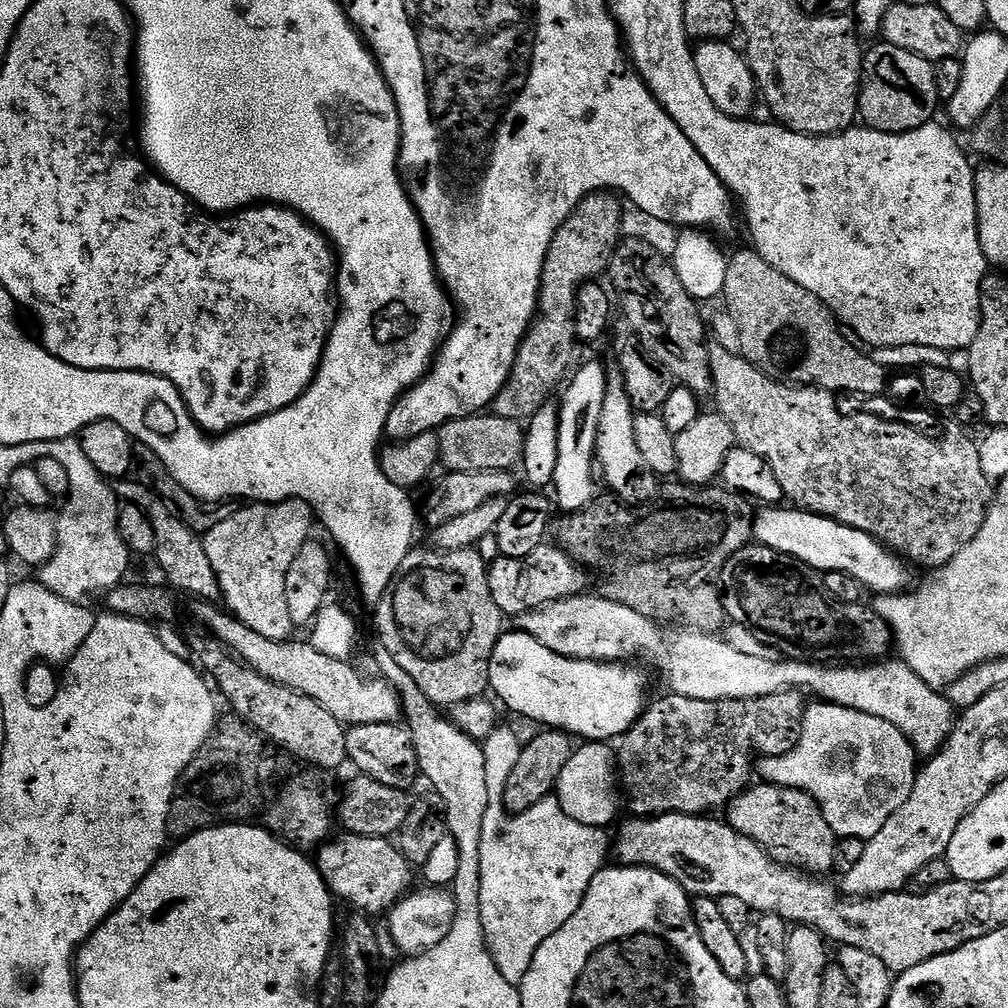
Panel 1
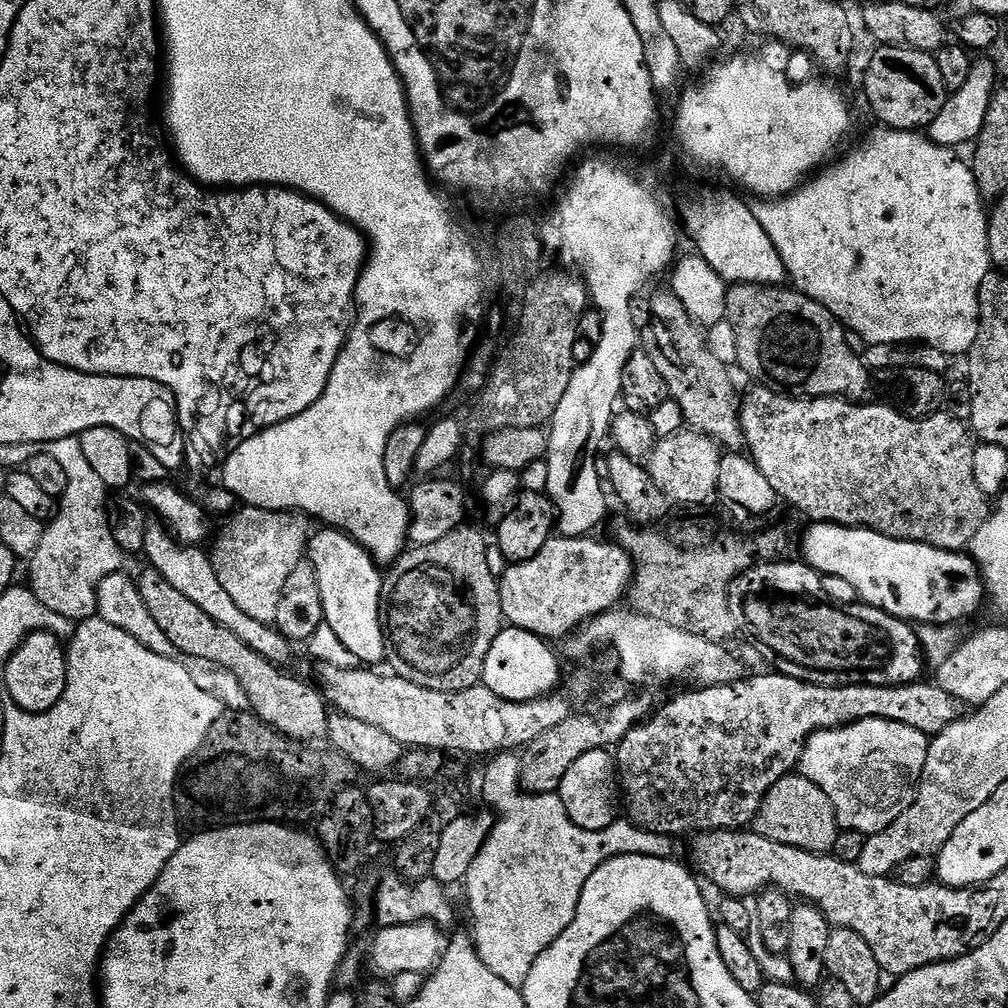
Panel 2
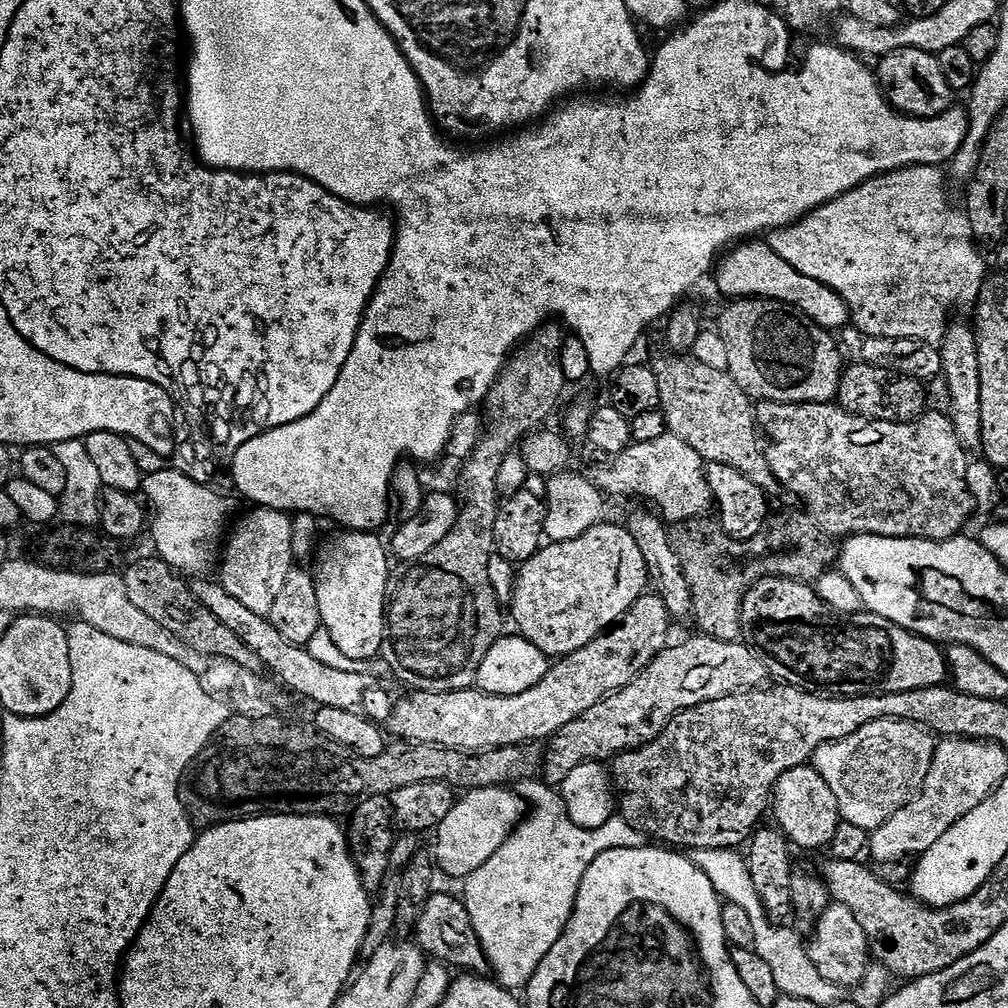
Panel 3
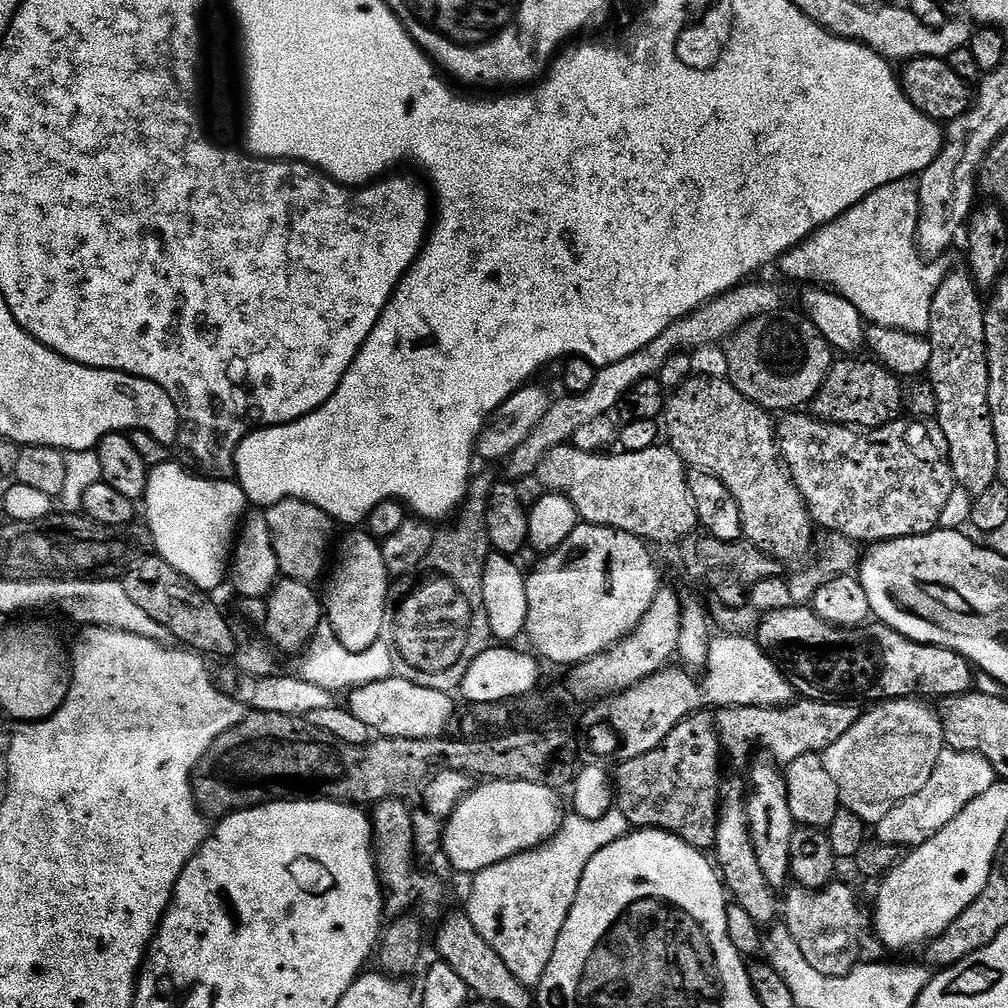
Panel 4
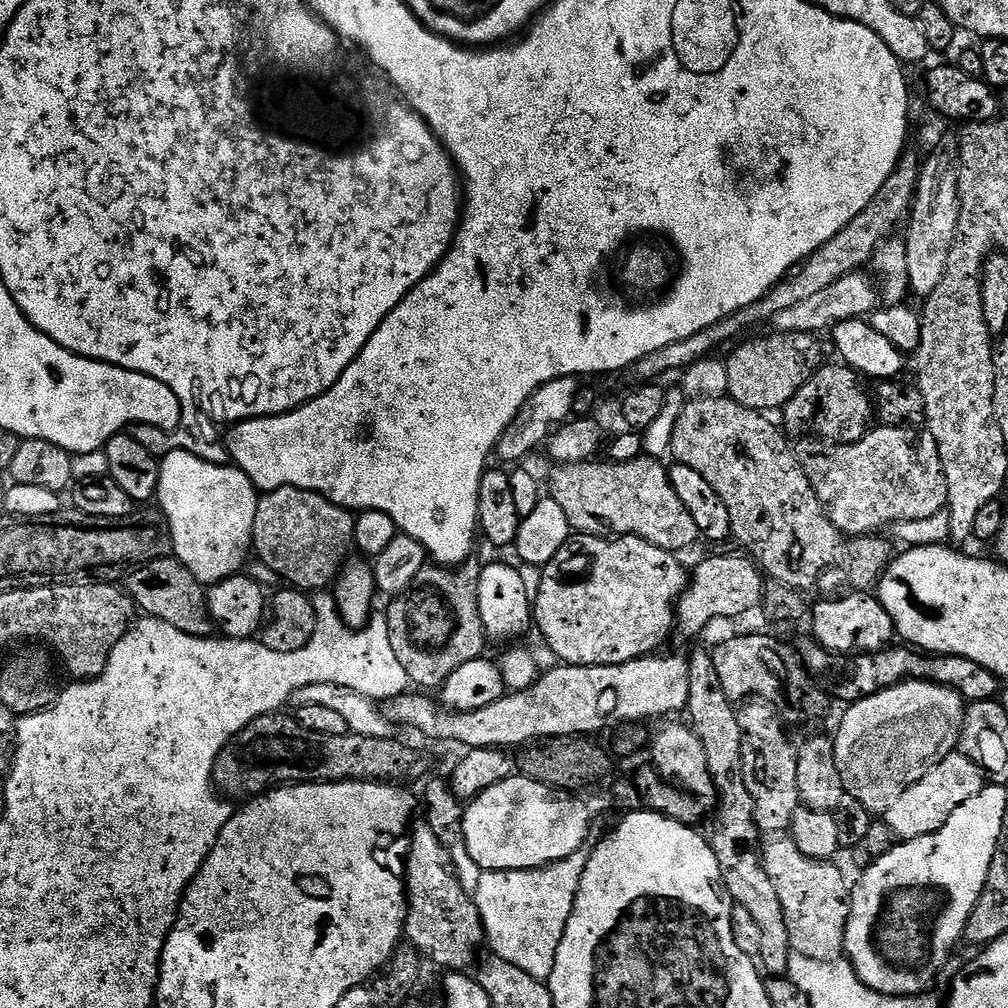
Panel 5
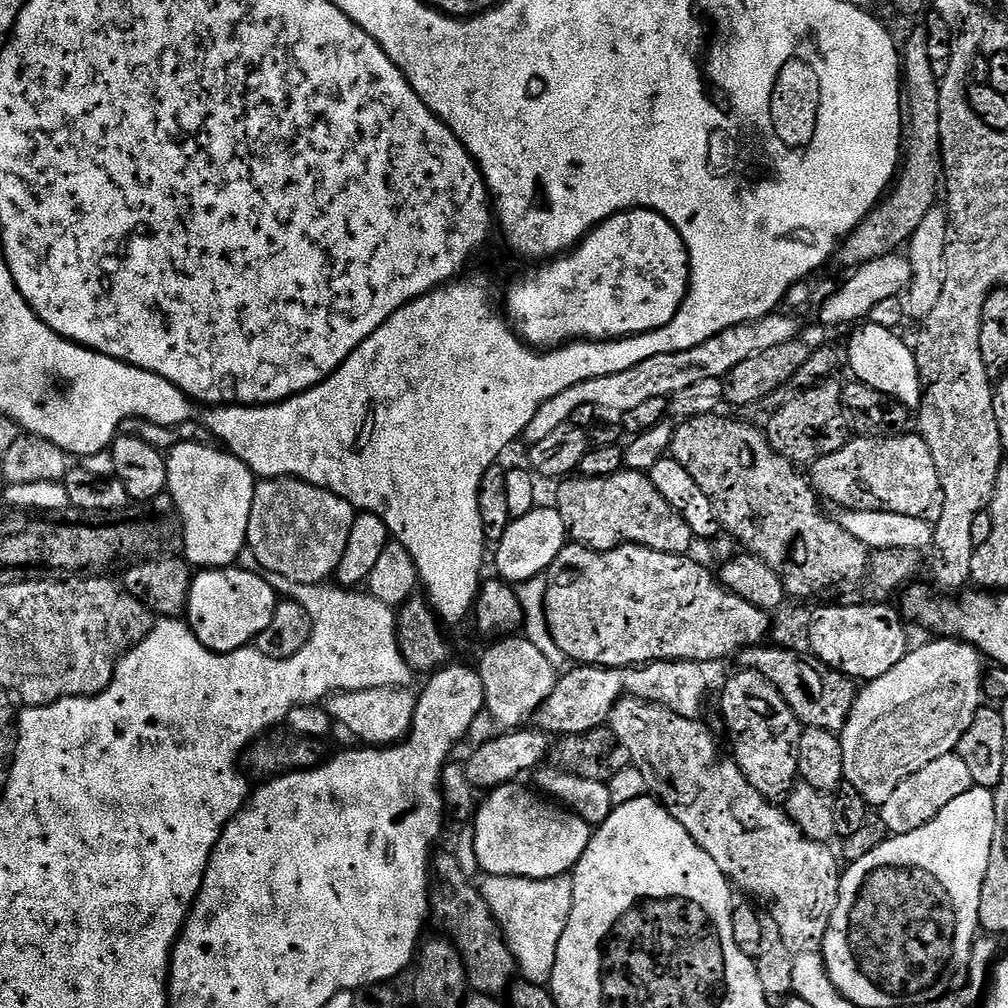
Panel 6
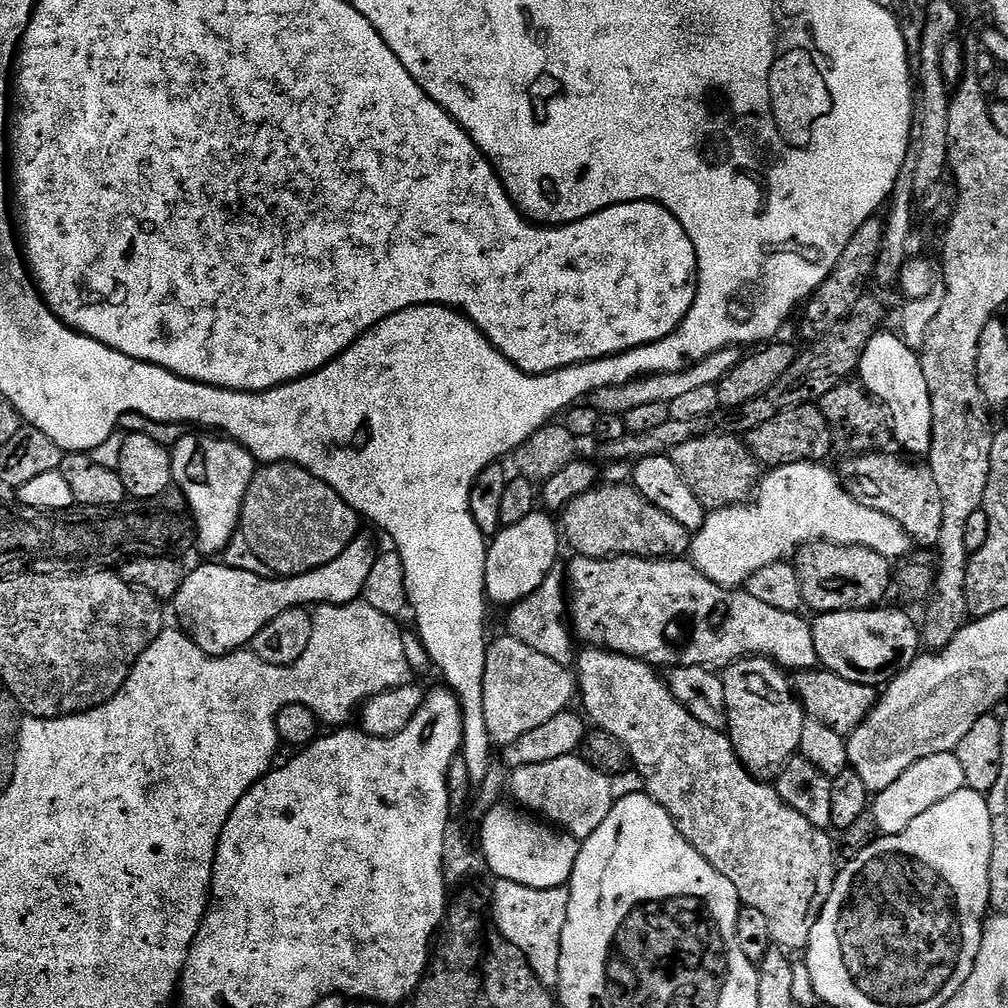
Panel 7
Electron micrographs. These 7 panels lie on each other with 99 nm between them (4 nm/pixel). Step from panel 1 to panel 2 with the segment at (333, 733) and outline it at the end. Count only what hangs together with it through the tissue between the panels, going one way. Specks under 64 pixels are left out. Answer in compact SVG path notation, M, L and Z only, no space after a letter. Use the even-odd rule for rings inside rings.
M145 567L136 585L142 594L142 602L146 602L146 610L150 610L154 622L158 622L166 638L170 638L178 650L186 650L198 658L206 658L206 662L218 662L218 666L226 666L226 670L230 670L230 674L242 682L242 688L248 695L248 707L259 720L292 740L320 742L327 737L330 708L319 687L307 684L304 680L295 680L284 673L287 671L283 667L266 662L266 658L250 650L246 642L230 634L226 626L218 626L210 614L194 606L194 602L190 602L190 598L184 597L179 590L174 590L174 586L170 586L170 582L166 582L158 570Z

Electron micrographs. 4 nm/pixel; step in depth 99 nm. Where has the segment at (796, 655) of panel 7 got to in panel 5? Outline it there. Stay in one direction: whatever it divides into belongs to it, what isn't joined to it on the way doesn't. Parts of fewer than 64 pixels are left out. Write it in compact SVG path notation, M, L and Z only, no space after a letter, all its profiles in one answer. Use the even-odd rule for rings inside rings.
M577 535L569 539L568 543L554 554L550 563L543 565L540 574L540 585L538 594L534 598L534 628L546 638L550 650L554 650L557 661L565 664L585 664L594 666L595 664L625 664L631 660L639 660L657 651L656 648L668 635L674 632L674 613L676 611L676 601L684 593L684 589L690 579L689 573L684 573L684 568L679 564L677 553L667 552L650 542L646 542L637 536L617 536L615 538L605 538L602 536Z

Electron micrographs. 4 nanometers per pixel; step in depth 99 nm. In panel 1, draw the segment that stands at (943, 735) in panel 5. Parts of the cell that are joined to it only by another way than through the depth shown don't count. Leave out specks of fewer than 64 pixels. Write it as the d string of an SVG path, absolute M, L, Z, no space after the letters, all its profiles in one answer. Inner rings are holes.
M812 703L805 707L804 727L800 730L796 745L781 756L763 757L758 764L759 779L810 794L810 798L824 813L826 822L830 822L830 830L834 830L836 837L849 836L867 842L874 838L874 834L878 834L878 830L882 830L882 826L886 826L886 822L890 822L890 818L904 805L906 798L910 798L918 771L918 753L906 734L902 734L882 718L837 704Z

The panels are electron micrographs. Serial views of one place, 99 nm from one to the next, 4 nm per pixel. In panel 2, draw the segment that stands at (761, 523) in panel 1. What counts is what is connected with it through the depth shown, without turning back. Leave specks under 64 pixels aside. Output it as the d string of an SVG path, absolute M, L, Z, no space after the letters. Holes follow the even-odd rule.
M816 522L811 527L812 529L804 536L803 559L806 563L816 569L821 577L846 578L846 582L854 586L857 597L863 603L881 608L882 611L889 612L891 616L897 616L900 620L907 620L916 626L925 624L956 626L959 625L959 620L974 615L983 604L986 604L980 570L971 555L963 551L947 552L934 546L895 540L869 528L846 528L843 524L831 522Z

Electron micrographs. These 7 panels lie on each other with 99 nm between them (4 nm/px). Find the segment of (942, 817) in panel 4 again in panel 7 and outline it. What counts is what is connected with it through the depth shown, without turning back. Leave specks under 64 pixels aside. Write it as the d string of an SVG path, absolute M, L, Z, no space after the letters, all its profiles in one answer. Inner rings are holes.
M955 752L934 754L930 758L922 758L898 778L898 782L888 786L886 790L875 793L870 804L870 815L878 822L880 832L885 836L897 836L914 822L914 818L926 814L932 806L938 806L950 794L958 794L958 790L966 787L968 779L962 762L958 762Z

